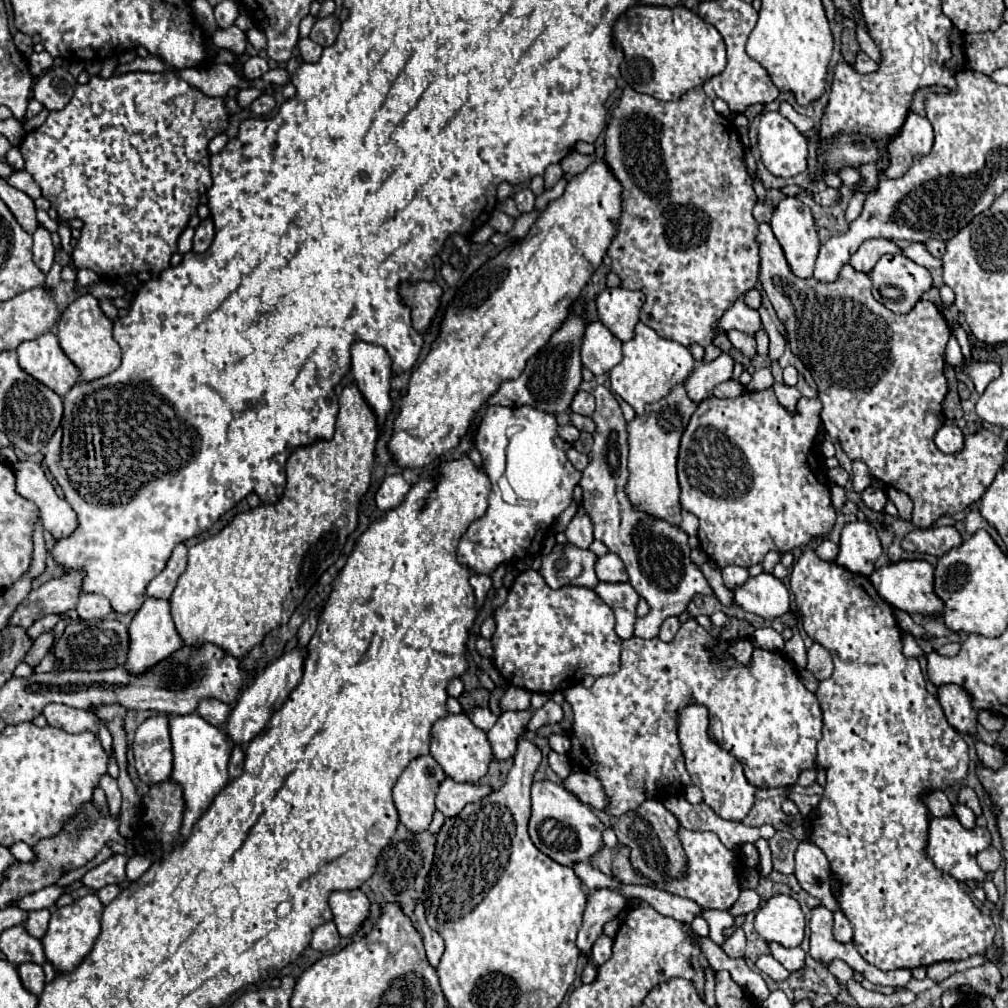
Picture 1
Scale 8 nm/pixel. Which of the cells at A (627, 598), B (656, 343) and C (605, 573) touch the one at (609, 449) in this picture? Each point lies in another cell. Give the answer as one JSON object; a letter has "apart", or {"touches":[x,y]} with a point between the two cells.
{"A":{"touches":[634,589]},"B":{"touches":[614,393]},"C":{"touches":[622,562]}}

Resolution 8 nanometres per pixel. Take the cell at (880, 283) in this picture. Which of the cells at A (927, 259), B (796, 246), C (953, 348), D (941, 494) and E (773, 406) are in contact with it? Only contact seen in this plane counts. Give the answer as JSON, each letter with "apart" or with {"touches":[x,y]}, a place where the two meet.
{"A":{"touches":[915,262]},"B":"apart","C":"apart","D":{"touches":[886,306]},"E":"apart"}

